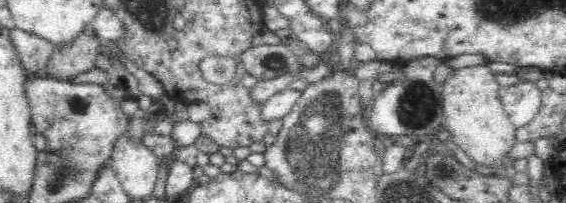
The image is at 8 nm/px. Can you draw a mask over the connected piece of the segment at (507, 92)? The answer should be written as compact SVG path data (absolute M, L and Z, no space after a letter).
M519 82L517 85L501 88L501 101L509 114L514 128L528 124L540 108L541 90L535 83Z

